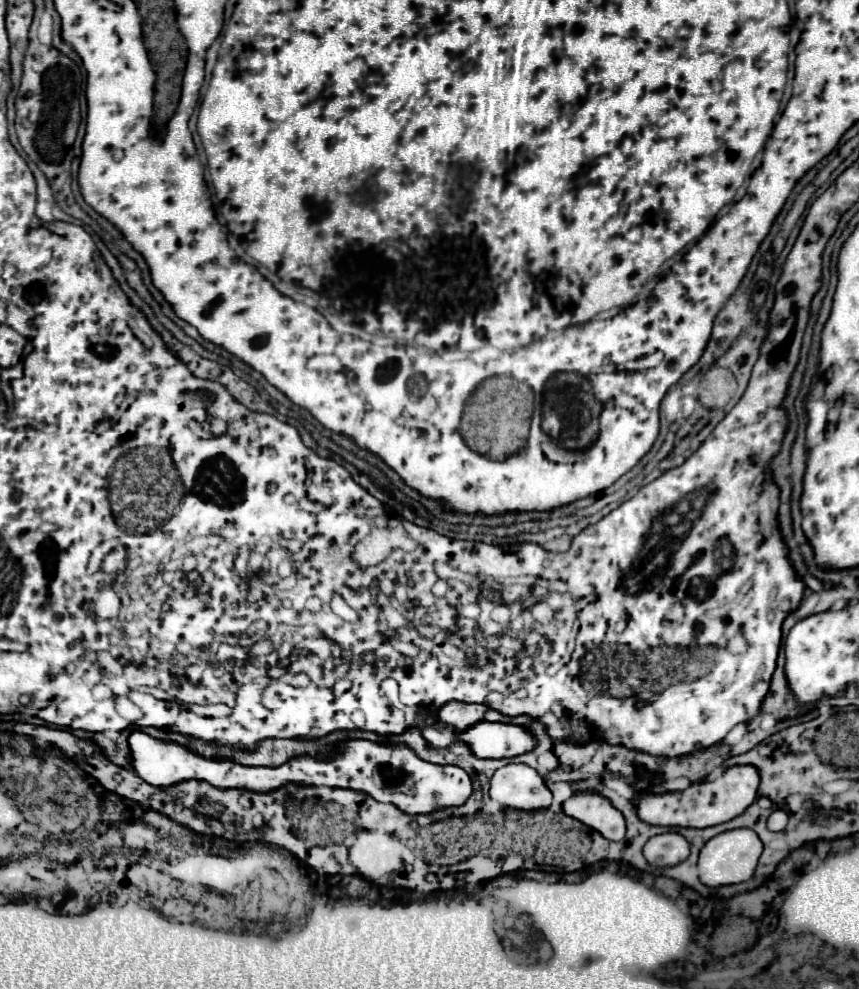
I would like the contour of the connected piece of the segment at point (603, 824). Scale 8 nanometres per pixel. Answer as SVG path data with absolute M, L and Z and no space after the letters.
M578 793L562 803L562 809L570 817L582 819L584 825L602 833L610 841L620 841L626 835L624 815L612 807L612 803L600 793Z

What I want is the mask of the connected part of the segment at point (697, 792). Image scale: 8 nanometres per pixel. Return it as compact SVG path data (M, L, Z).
M730 767L724 771L718 781L712 783L694 783L682 793L646 793L638 799L638 817L644 823L650 825L666 825L666 827L694 827L694 829L704 829L704 827L714 827L718 823L726 823L738 815L742 815L754 801L756 801L756 791L758 791L758 771L754 767Z

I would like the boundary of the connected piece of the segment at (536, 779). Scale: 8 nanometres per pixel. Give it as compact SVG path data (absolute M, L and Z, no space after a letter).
M507 764L496 770L491 778L491 799L498 802L502 809L520 809L520 811L544 811L552 805L552 791L548 789L544 777L528 765Z

